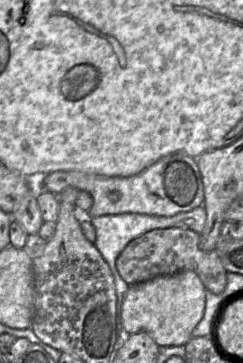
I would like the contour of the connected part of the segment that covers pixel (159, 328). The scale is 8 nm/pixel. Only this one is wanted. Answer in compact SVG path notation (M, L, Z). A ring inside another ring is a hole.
M191 270L129 285L122 304L122 327L129 335L147 333L160 347L185 346L203 318L205 302L205 286Z

